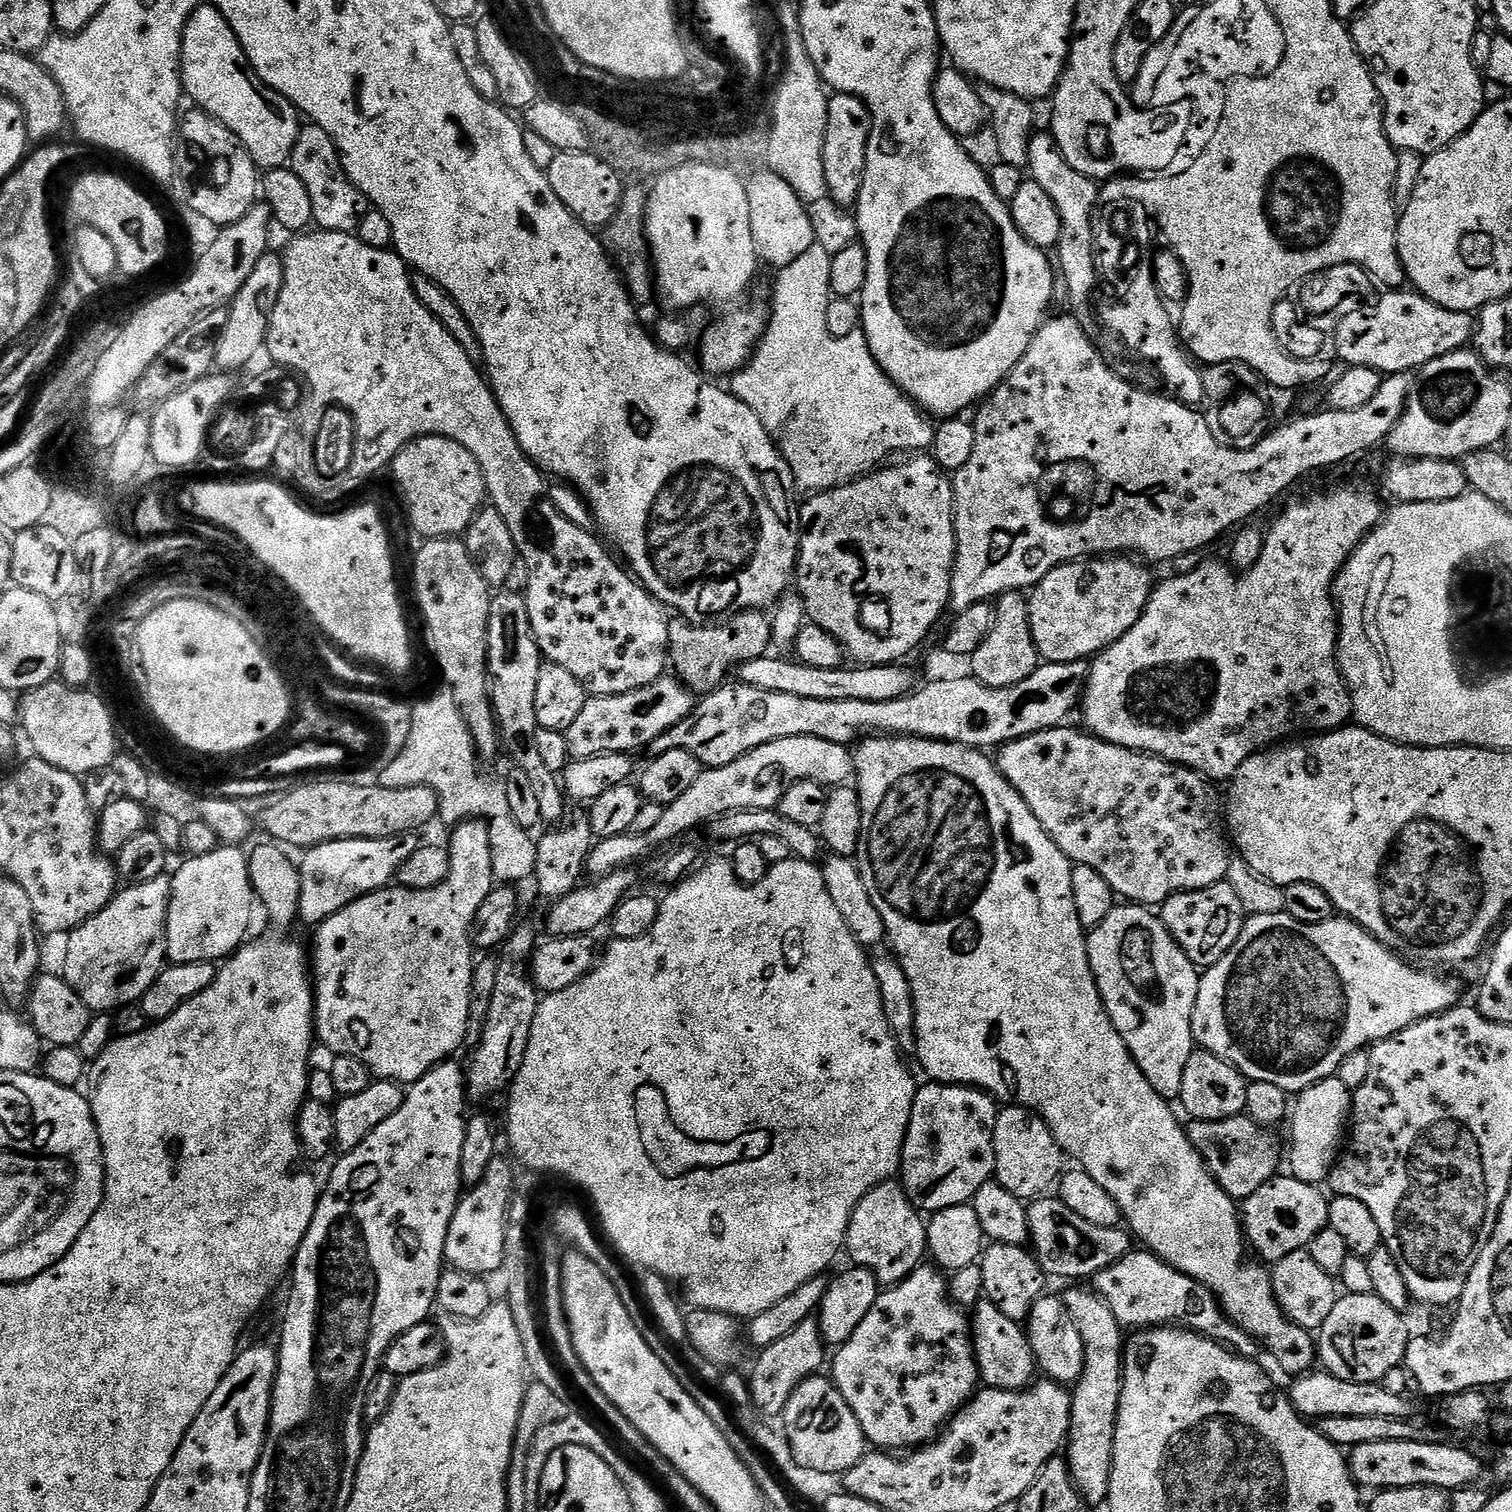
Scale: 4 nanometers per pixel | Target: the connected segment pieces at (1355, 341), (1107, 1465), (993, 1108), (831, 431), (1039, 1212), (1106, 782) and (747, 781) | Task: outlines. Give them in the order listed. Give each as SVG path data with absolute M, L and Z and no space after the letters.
M1415 290L1385 292L1372 303L1376 302L1368 309L1353 308L1346 322L1336 327L1336 356L1344 359L1345 365L1375 368L1381 374L1415 373L1426 362L1473 343L1476 330L1473 313L1446 310Z
M1072 1286L1062 1299L1084 1347L1084 1365L1080 1379L1071 1389L1072 1421L1066 1437L1068 1469L1080 1497L1093 1506L1107 1501L1114 1458L1114 1434L1118 1422L1118 1406L1124 1381L1125 1329L1120 1327L1114 1310L1091 1287Z
M928 1082L917 1087L912 1103L910 1126L904 1139L904 1153L900 1159L899 1175L902 1177L904 1193L921 1213L931 1214L946 1210L946 1206L958 1206L971 1202L978 1194L978 1186L993 1179L996 1171L994 1154L994 1126L998 1104L987 1092L969 1088L962 1084L937 1084Z
M814 243L806 254L799 255L790 265L779 269L778 276L780 278L776 282L776 306L772 308L768 331L765 332L763 340L760 341L760 347L756 349L750 363L739 373L740 384L731 385L730 388L732 395L737 396L746 406L750 406L754 410L754 414L758 414L762 426L776 441L781 454L784 455L785 462L788 463L794 474L797 489L812 488L813 493L827 492L828 489L848 484L851 480L870 476L885 462L896 458L891 458L891 456L896 456L899 452L908 452L904 454L923 453L925 450L931 449L936 437L936 424L925 415L920 405L888 373L881 370L880 363L874 358L863 331L850 334L846 338L837 338L830 330L830 326L826 322L826 312L830 302L834 299L830 286L831 265L832 254L827 253L820 244Z
M1048 1199L1031 1201L1028 1204L1028 1217L1031 1247L1042 1270L1049 1277L1061 1276L1064 1280L1072 1280L1068 1282L1084 1282L1087 1276L1088 1279L1095 1278L1103 1268L1133 1251L1133 1237L1123 1227L1094 1226L1094 1222L1086 1222L1086 1218L1078 1218L1078 1214L1074 1214L1074 1210L1070 1210L1070 1206L1066 1206L1060 1199Z
M1068 727L1047 728L1044 732L1035 732L1024 736L1021 740L1011 740L999 749L995 762L1000 767L1000 772L1010 782L1012 789L1018 794L1022 794L1022 798L1026 802L1026 806L1030 806L1034 818L1038 818L1038 822L1042 822L1042 830L1046 830L1046 834L1050 834L1050 838L1056 843L1058 850L1062 850L1062 854L1066 854L1066 858L1071 860L1073 865L1085 864L1090 866L1090 870L1098 870L1098 874L1102 874L1102 878L1106 878L1106 882L1110 882L1117 897L1133 904L1145 906L1162 906L1174 894L1209 888L1221 883L1227 877L1234 859L1234 848L1230 843L1230 833L1226 827L1226 808L1222 803L1221 793L1220 796L1216 793L1217 785L1213 781L1205 778L1202 773L1195 772L1193 768L1188 768L1185 764L1175 764L1162 759L1161 756L1152 756L1148 752L1135 752L1126 746L1114 746L1110 742L1092 735L1087 730Z
M795 736L794 738L778 738L778 742L766 742L766 746L758 746L742 758L734 762L729 762L727 766L717 768L704 768L698 774L698 779L693 782L675 802L664 805L662 819L646 834L634 834L624 832L621 836L596 840L592 846L592 852L588 856L587 867L596 871L597 877L610 874L619 868L627 868L635 865L635 860L643 858L647 852L652 852L655 848L660 848L663 844L668 844L671 840L676 840L679 836L684 836L687 832L692 832L695 828L703 829L709 820L716 816L721 816L734 810L766 810L767 808L779 809L782 798L788 790L798 782L803 780L813 780L825 786L844 786L853 779L854 776L854 756L847 747L838 742L826 742L826 738L814 738L813 736Z

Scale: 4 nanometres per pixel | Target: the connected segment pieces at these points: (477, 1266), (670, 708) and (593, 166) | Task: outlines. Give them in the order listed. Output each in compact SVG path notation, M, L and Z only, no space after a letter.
M497 1158L490 1162L482 1182L471 1185L461 1195L454 1210L454 1218L450 1222L450 1230L446 1234L444 1259L453 1269L481 1278L488 1278L491 1272L500 1272L504 1267L506 1254L506 1234L508 1228L508 1211L512 1200L512 1172L513 1165L508 1165L507 1159Z
M665 674L650 682L650 686L642 686L642 690L630 690L630 694L617 696L589 696L582 706L582 714L570 725L566 733L568 737L568 755L572 760L584 760L611 752L635 753L635 748L647 749L670 726L678 726L682 718L690 715L694 707L694 696L687 685L672 674Z
M557 152L554 162L546 169L550 186L554 186L554 194L562 198L562 206L574 214L587 228L593 230L607 229L616 217L616 211L624 197L626 187L610 165L595 155L587 152Z

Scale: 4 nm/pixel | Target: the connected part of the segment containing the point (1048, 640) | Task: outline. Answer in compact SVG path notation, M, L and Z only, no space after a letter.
M1132 558L1074 560L1039 580L1028 596L1028 609L1041 661L1061 664L1095 658L1138 622L1152 596L1154 579L1143 563L1135 562L1140 563Z

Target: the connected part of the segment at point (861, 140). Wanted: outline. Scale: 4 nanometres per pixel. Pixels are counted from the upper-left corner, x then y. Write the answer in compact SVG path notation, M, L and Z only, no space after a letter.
M837 92L828 101L825 136L825 172L830 197L840 208L851 209L860 197L866 174L866 150L872 137L872 115L857 96Z

